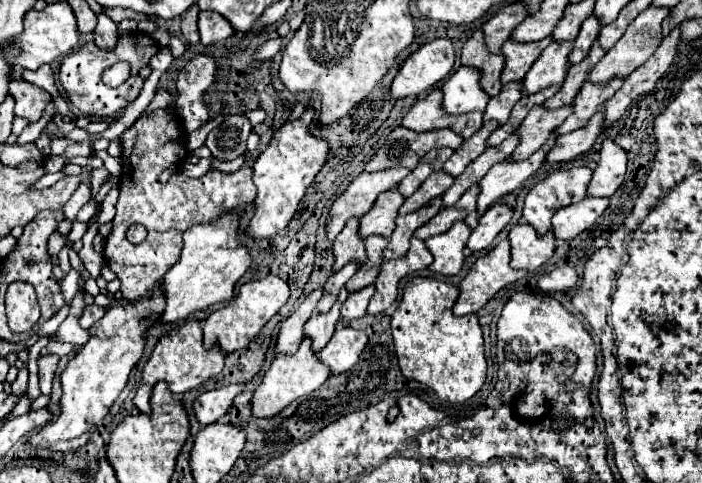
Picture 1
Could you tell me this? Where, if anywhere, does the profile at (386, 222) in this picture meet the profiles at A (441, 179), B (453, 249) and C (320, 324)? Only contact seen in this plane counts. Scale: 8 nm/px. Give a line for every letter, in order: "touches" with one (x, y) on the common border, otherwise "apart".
A: touches (400, 206)
B: apart
C: apart

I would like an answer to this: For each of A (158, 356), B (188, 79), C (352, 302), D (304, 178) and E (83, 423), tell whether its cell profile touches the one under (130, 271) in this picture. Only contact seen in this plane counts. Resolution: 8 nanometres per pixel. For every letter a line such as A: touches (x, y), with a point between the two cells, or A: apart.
A: apart
B: touches (181, 119)
C: apart
D: touches (253, 182)
E: touches (136, 301)

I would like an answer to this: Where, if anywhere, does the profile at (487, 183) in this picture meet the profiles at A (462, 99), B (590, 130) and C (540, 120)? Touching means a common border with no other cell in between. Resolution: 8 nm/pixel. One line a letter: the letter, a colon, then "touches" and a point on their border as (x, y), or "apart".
A: apart
B: touches (549, 150)
C: touches (532, 153)

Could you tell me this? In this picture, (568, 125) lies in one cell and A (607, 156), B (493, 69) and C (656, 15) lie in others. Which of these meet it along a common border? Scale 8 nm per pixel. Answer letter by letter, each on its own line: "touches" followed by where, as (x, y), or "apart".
A: apart
B: apart
C: touches (603, 84)

